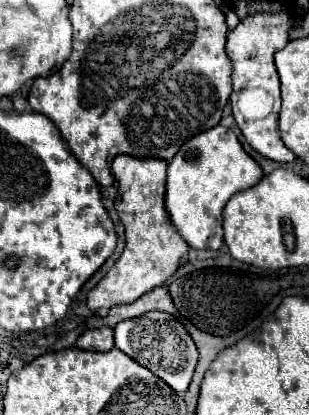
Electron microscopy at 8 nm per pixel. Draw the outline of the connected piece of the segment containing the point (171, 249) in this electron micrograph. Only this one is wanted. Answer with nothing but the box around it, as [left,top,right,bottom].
[86,155,188,311]

